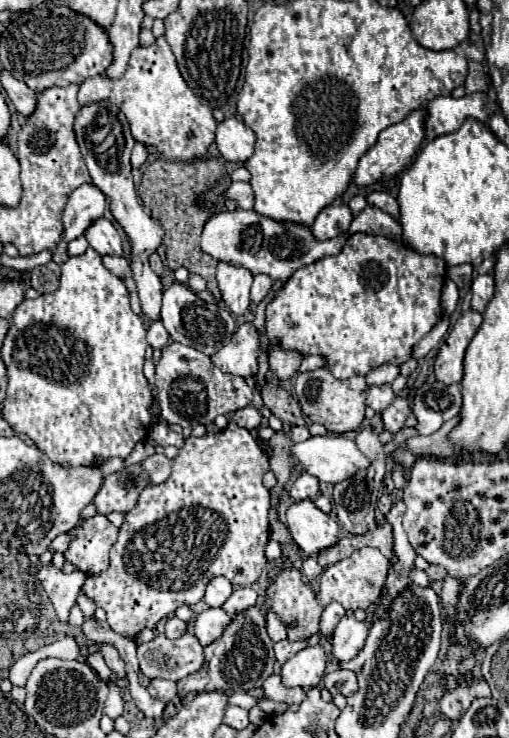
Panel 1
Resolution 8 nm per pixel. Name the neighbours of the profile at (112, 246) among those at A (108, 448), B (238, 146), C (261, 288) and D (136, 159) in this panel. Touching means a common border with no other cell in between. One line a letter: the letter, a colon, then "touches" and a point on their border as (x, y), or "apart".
A: touches (95, 250)
B: apart
C: apart
D: apart

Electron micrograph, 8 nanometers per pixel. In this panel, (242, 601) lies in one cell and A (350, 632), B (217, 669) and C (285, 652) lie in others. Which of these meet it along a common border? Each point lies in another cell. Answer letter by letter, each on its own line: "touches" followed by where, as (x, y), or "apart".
A: apart
B: touches (244, 611)
C: apart

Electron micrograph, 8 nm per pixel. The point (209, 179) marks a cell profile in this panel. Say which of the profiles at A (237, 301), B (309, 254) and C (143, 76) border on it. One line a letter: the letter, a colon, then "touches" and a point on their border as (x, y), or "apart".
A: touches (217, 283)
B: touches (200, 245)
C: touches (180, 160)

